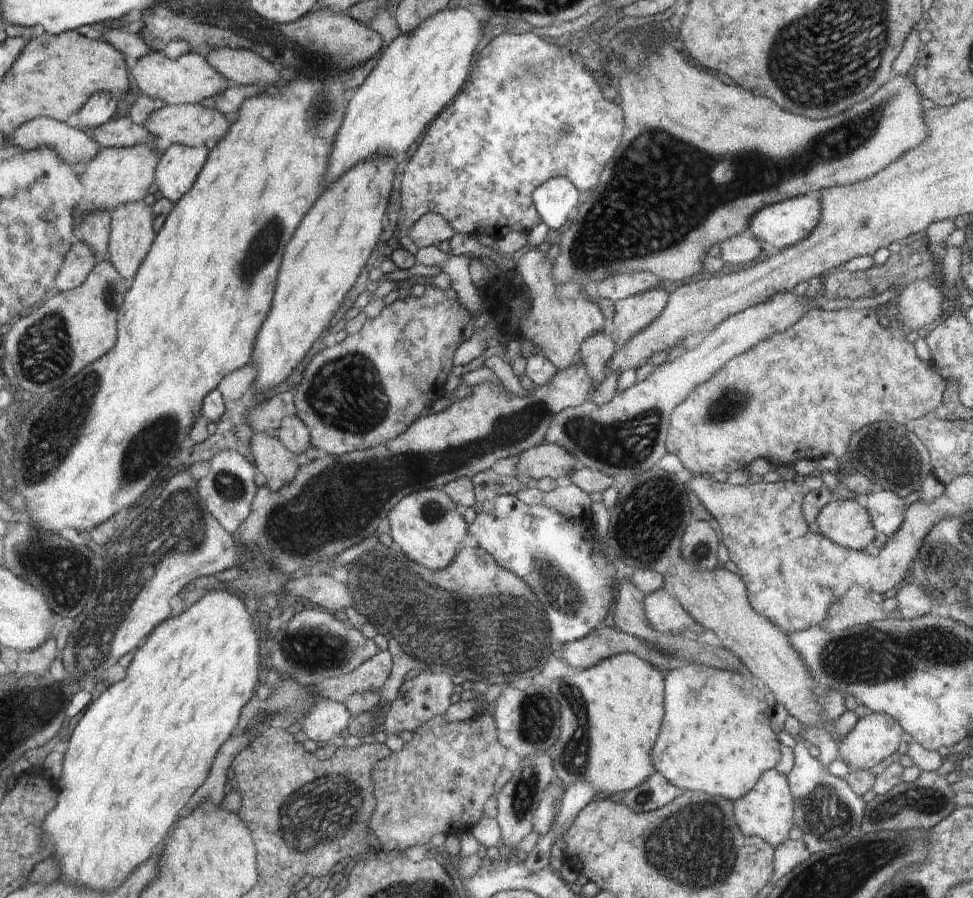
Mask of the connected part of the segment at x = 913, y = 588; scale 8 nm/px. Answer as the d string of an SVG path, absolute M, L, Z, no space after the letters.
M906 582L892 594L904 619L915 619L930 614L934 609L928 593L914 582Z

